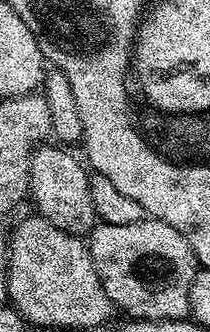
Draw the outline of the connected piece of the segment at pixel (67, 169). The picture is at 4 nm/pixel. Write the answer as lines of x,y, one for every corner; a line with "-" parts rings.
50,142
43,143
34,149
34,157
30,159
30,190
28,196
31,201
34,199
34,204
38,207
35,208
37,215
43,216
48,222
52,222
52,226
56,226
73,236
85,237
96,223
94,207
92,206
92,194
88,194
90,177
83,161
81,159
78,161
70,152
73,151
62,146
55,146

